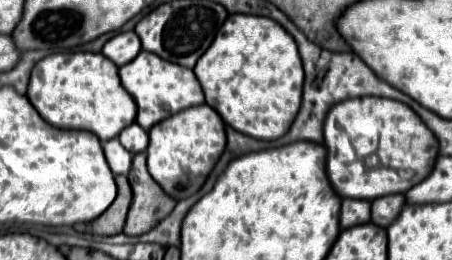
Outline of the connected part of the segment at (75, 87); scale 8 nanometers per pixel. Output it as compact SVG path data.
M52 53L32 69L28 99L36 111L54 127L84 129L110 141L136 119L136 101L122 89L118 67L102 53Z

